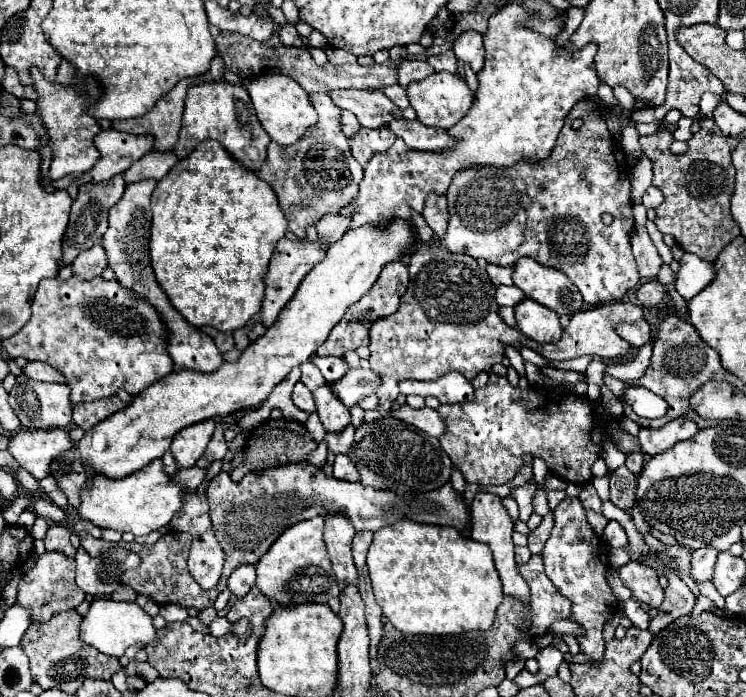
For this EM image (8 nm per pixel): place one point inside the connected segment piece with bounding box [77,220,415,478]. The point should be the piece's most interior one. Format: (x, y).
(131, 438)

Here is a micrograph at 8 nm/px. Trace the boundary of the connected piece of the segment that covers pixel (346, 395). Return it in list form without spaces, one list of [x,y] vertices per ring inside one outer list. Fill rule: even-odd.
[[[349,370],[347,376],[343,376],[343,380],[337,380],[335,384],[331,384],[333,392],[339,396],[339,400],[345,406],[353,406],[357,404],[363,396],[375,394],[375,388],[379,386],[379,376],[371,370]]]

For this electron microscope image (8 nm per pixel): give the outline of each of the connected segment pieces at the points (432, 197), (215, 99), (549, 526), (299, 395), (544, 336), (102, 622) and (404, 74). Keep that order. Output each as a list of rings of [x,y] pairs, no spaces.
[[[429,194],[423,208],[423,218],[437,236],[443,236],[447,232],[447,220],[449,220],[447,198],[439,194]]]
[[[227,80],[217,82],[203,82],[189,86],[185,96],[185,112],[183,112],[183,126],[179,134],[179,142],[175,146],[177,158],[185,158],[199,142],[203,140],[217,140],[227,148],[245,168],[259,172],[267,160],[267,146],[271,142],[269,134],[257,120],[253,104],[243,84],[229,84]]]
[[[549,512],[549,514],[543,518],[543,522],[539,524],[539,528],[529,534],[529,550],[531,550],[531,554],[541,554],[541,550],[543,550],[547,538],[549,538],[549,534],[551,534],[551,530],[553,530],[553,524],[555,524],[555,518],[553,518],[553,514]]]
[[[297,382],[295,388],[293,388],[293,394],[291,394],[291,400],[297,408],[305,410],[305,412],[313,412],[315,410],[315,400],[309,392],[309,388],[303,384],[303,382]]]
[[[525,298],[523,302],[519,302],[515,306],[515,320],[517,320],[517,328],[531,340],[535,342],[559,342],[561,338],[561,324],[559,324],[559,316],[549,310],[543,304],[537,304],[529,298]]]
[[[97,598],[95,602],[91,602],[89,612],[83,616],[79,638],[85,644],[97,648],[99,652],[119,658],[119,656],[125,654],[125,650],[129,646],[133,646],[137,642],[141,642],[141,644],[155,642],[157,634],[155,634],[155,628],[153,628],[153,618],[147,616],[135,602],[113,602],[113,600]]]
[[[405,60],[401,64],[401,68],[399,68],[399,84],[401,86],[407,86],[411,82],[417,82],[417,80],[427,78],[429,74],[433,74],[433,68],[427,62],[421,62],[421,60]]]

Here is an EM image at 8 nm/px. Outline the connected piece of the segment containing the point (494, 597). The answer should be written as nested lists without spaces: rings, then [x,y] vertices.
[[[399,520],[375,532],[367,552],[367,568],[373,582],[375,600],[383,608],[389,622],[405,634],[461,634],[469,630],[487,630],[499,604],[503,602],[501,580],[495,572],[493,556],[487,544],[463,538],[451,526],[433,526],[421,522]]]

